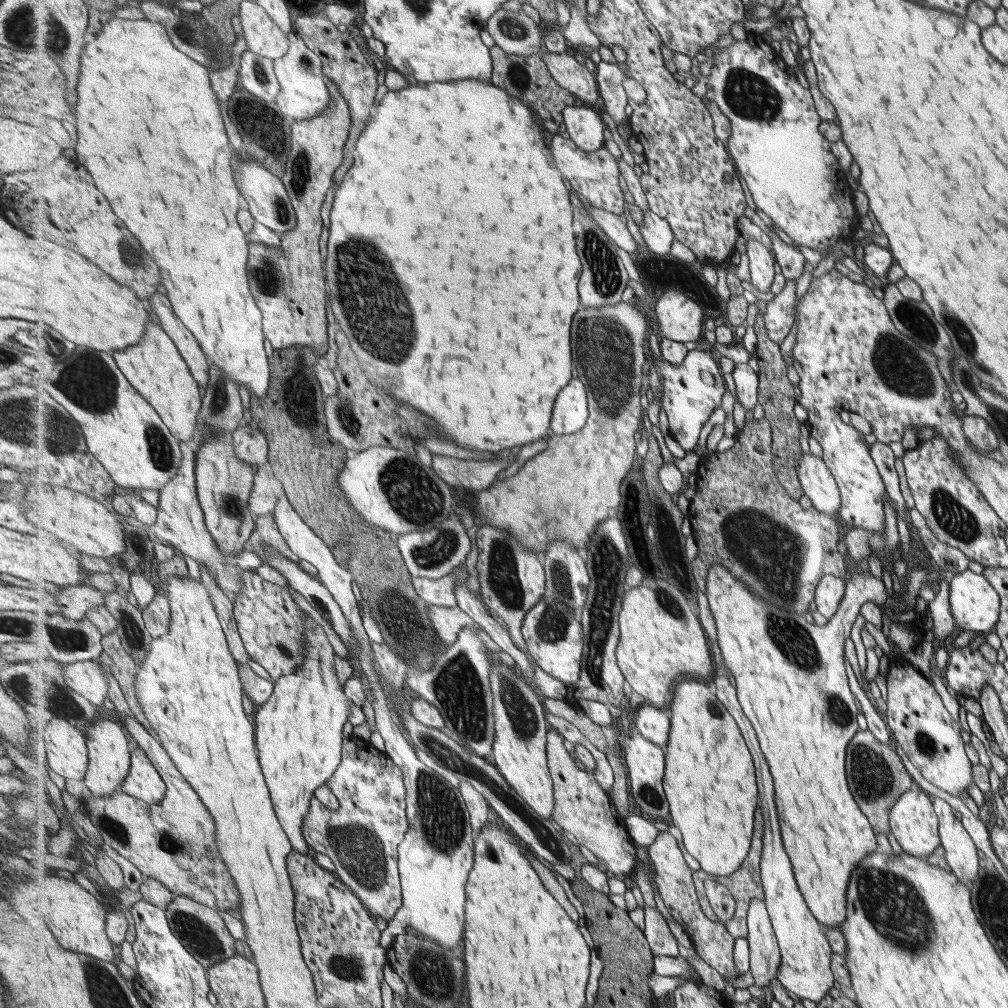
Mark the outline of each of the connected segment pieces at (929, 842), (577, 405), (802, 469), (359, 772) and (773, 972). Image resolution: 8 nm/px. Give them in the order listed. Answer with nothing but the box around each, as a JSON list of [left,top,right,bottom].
[[889,787,939,859],[551,378,590,435],[797,453,842,517],[303,732,409,920],[748,899,782,986]]

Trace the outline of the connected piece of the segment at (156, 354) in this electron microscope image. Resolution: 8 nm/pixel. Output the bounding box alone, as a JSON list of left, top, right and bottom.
[112,322,204,443]

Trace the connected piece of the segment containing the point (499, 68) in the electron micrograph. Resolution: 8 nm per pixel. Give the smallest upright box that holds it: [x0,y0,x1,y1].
[490,44,579,135]

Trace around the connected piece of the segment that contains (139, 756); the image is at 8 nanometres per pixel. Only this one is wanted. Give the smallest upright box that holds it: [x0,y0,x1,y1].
[122,746,168,804]

